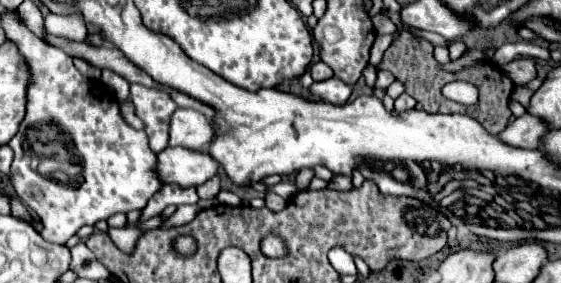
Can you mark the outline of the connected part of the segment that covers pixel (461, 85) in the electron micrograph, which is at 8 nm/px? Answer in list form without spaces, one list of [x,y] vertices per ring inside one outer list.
[[[452,81],[442,88],[442,94],[462,105],[476,105],[478,103],[478,87],[468,81]]]

